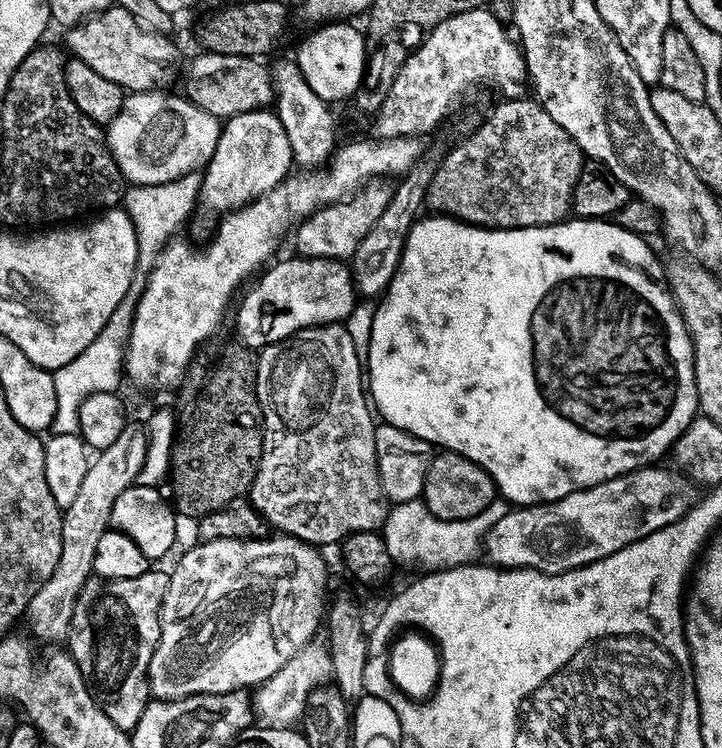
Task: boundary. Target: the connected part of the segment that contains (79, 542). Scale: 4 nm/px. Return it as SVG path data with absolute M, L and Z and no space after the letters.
M132 422L125 423L122 434L110 442L110 446L99 449L100 456L91 461L86 470L86 479L74 497L74 502L62 512L62 558L58 558L58 566L54 566L54 574L34 594L26 613L26 620L32 623L32 632L40 640L67 641L70 618L74 612L74 602L82 590L82 586L92 576L94 553L98 547L98 538L109 531L112 523L114 501L122 490L131 488L137 483L148 461L148 433Z

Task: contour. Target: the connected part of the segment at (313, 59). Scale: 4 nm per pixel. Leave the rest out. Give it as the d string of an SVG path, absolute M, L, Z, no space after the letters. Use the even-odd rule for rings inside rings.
M324 22L317 32L312 32L300 44L294 54L294 61L300 67L306 82L320 99L327 102L355 97L364 81L366 63L366 36L352 25L352 22ZM348 23L348 24L340 24Z

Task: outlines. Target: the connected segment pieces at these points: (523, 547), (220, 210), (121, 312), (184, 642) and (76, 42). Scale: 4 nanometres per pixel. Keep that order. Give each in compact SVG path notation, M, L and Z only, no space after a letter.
M660 467L637 468L635 472L627 472L625 476L615 476L613 480L571 492L566 494L566 498L550 500L546 504L513 507L505 516L498 518L498 522L494 522L494 526L484 537L482 552L487 563L498 568L533 568L539 572L565 572L581 568L590 562L598 562L614 554L614 550L622 550L622 546L630 546L630 542L638 542L638 538L646 538L646 534L654 534L654 530L670 526L678 518L686 515L692 507L693 485L688 477L679 471L671 467Z
M256 108L253 112L243 112L237 116L227 117L220 129L218 146L202 172L198 216L204 220L215 221L237 208L246 207L251 200L266 195L271 188L281 184L293 168L290 141L275 111L268 108Z
M143 279L133 280L132 291L126 294L126 298L118 306L118 310L114 310L114 314L110 314L110 322L106 322L106 326L102 326L102 334L98 334L98 338L94 338L94 342L90 342L90 346L86 350L82 350L82 354L78 354L78 358L66 362L66 366L52 372L54 394L58 394L58 410L54 414L54 422L51 426L53 433L79 433L78 410L84 399L95 392L116 392L119 389L120 376L122 380L124 366L124 349L128 346L130 330L136 313L137 294L143 288Z
M269 534L264 539L258 540L205 540L196 542L196 545L181 558L176 564L176 569L171 569L168 578L168 589L164 595L164 601L160 607L160 637L156 643L154 654L150 658L150 666L148 667L148 690L149 693L157 700L181 700L187 696L194 694L226 694L227 692L238 692L241 690L252 690L271 678L274 674L278 674L278 670L282 670L282 666L286 666L286 662L290 662L290 658L294 658L294 654L298 654L307 644L313 643L316 631L321 631L322 621L326 616L326 600L324 602L324 583L328 580L328 568L324 565L324 556L319 547L315 544L308 544L305 540L299 540L296 536L286 536L283 534Z
M113 6L69 27L67 32L67 51L72 51L75 59L86 62L94 74L110 78L110 82L129 93L167 89L167 84L181 75L182 60L180 64L180 52L171 40L173 37L145 27L129 10Z

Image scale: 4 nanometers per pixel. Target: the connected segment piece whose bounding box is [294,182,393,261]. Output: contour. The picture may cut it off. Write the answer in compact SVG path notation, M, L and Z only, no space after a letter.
M369 182L348 199L339 200L336 204L327 204L325 208L319 208L312 215L304 217L294 228L295 251L301 256L327 260L347 261L351 258L391 200L393 189L384 184L387 183Z

